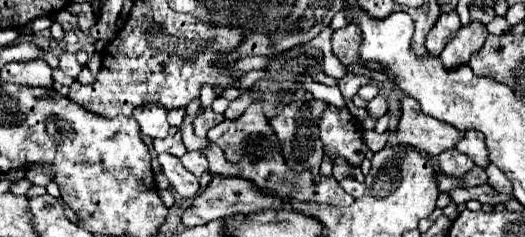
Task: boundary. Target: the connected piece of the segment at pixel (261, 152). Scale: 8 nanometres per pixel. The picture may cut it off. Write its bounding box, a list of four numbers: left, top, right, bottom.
[207,101,355,205]

